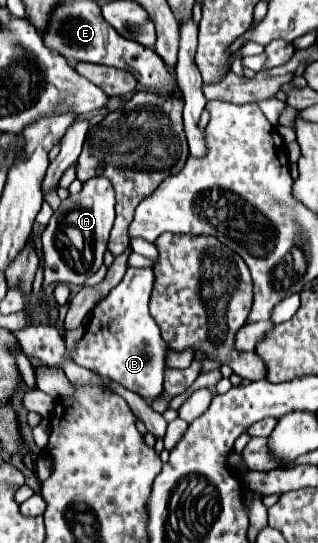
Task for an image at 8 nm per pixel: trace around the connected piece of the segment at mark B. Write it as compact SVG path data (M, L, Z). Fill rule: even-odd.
M128 268L122 282L110 290L110 294L92 310L92 318L86 326L86 334L78 342L74 362L118 382L126 390L140 394L142 398L156 398L162 394L164 356L166 342L160 336L160 328L148 312L148 300L154 284L152 268Z

